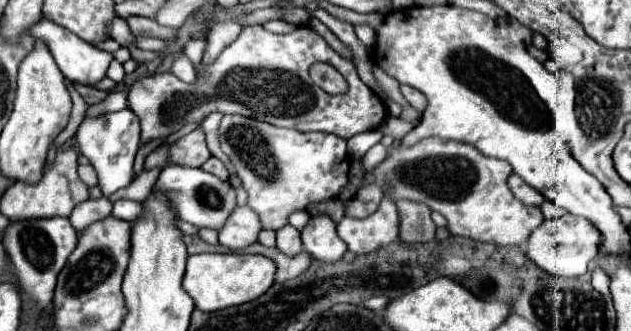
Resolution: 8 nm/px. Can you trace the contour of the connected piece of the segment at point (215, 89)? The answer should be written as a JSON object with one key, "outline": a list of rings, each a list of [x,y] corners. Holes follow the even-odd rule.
{"outline":[[[262,25],[246,27],[240,37],[230,43],[210,67],[196,67],[198,79],[188,85],[172,73],[158,77],[144,77],[130,85],[128,105],[142,117],[142,143],[156,137],[166,137],[180,131],[190,121],[202,121],[208,113],[238,113],[276,127],[290,127],[298,131],[334,133],[350,139],[358,133],[378,129],[388,117],[388,107],[380,95],[366,87],[350,59],[336,53],[318,33],[308,27],[298,27],[292,33],[276,35]],[[324,61],[334,65],[348,81],[348,91],[340,97],[324,93],[308,75],[312,63]],[[200,75],[206,75],[206,81]],[[172,103],[172,111],[164,111]]]}

